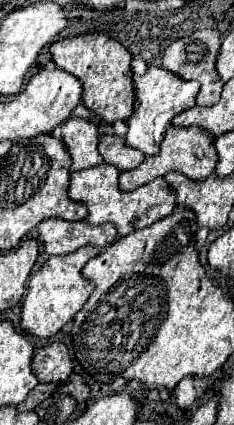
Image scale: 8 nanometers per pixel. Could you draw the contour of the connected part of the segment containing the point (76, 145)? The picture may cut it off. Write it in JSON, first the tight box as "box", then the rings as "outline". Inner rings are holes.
{"box":[62,117,102,171],"outline":[[[70,117],[62,125],[62,139],[72,155],[70,171],[80,171],[102,163],[98,151],[98,127],[90,119]]]}

